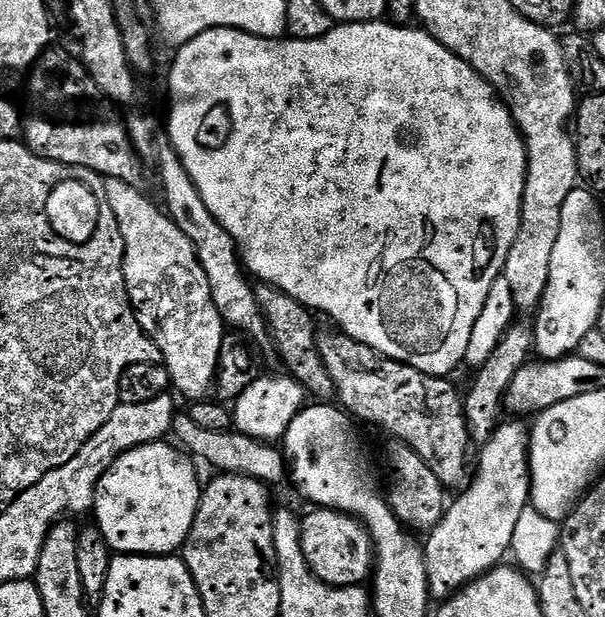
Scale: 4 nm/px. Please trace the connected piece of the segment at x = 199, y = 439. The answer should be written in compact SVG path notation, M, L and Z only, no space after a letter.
M187 413L174 416L171 433L174 440L188 454L198 460L201 458L207 461L218 472L251 476L267 485L274 485L273 483L279 483L286 478L287 464L284 454L268 442L249 438L231 429L227 431L200 429Z

